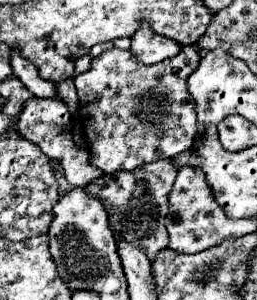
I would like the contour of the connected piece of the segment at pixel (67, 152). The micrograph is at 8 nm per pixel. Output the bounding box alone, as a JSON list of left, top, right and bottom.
[17,99,103,187]

